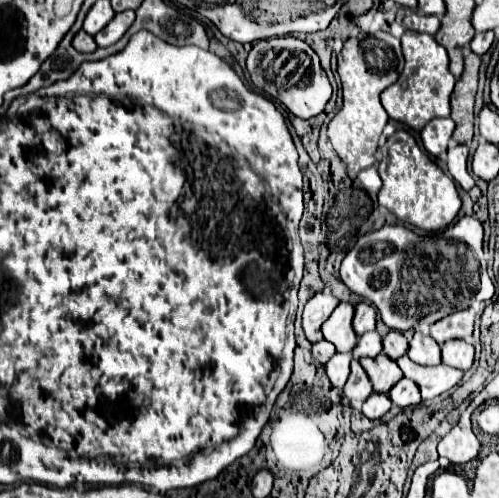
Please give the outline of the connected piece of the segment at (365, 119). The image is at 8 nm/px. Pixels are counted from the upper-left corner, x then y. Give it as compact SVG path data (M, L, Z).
M359 32L351 36L343 50L339 52L339 78L343 84L343 108L331 120L327 128L327 136L337 150L337 154L347 164L349 178L357 178L357 174L375 164L375 150L377 140L389 122L385 108L379 102L379 94L397 82L399 74L403 72L403 54L401 44L387 32L365 34Z

